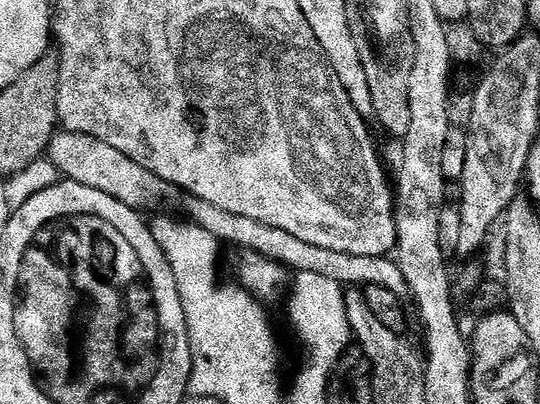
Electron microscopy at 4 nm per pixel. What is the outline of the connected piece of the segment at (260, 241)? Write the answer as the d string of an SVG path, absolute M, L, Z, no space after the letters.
M67 130L57 131L48 144L46 159L60 171L63 179L90 186L90 190L102 190L102 194L110 194L110 198L130 206L135 212L149 214L167 204L177 204L182 211L188 212L187 219L191 223L214 234L221 245L234 244L238 250L262 254L293 273L322 274L322 278L330 278L345 286L386 286L386 290L394 290L394 294L402 298L408 296L406 278L402 278L402 270L395 259L388 256L342 254L338 250L326 250L323 246L310 246L302 242L302 238L286 234L286 230L254 222L252 218L242 218L240 214L230 214L228 210L221 210L210 202L202 202L202 198L183 192L178 186L158 178L158 174L150 174L146 166L138 166L138 162L126 158L122 150L114 150L114 146L98 138Z

